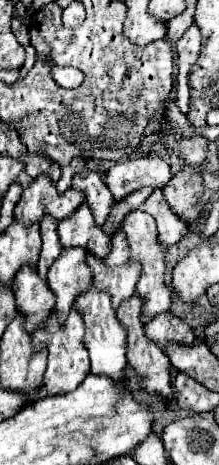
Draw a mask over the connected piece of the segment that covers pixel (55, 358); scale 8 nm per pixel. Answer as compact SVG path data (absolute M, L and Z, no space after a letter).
M71 308L69 318L61 324L57 320L55 310L49 314L49 320L45 320L45 328L37 328L33 332L33 344L47 344L49 350L49 362L47 362L47 372L45 372L45 390L47 394L65 394L75 390L85 376L89 374L89 356L87 348L83 344L85 325L81 317L81 312Z

